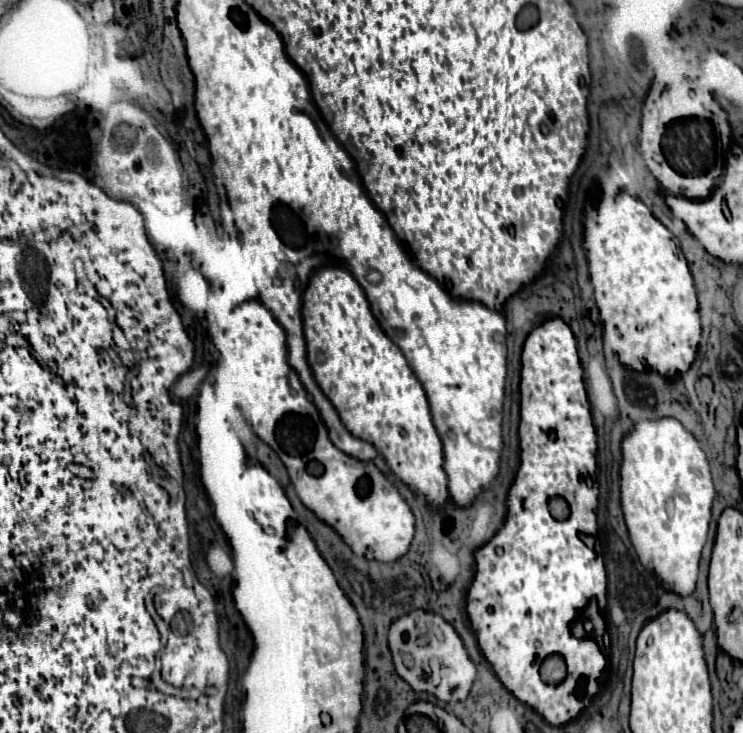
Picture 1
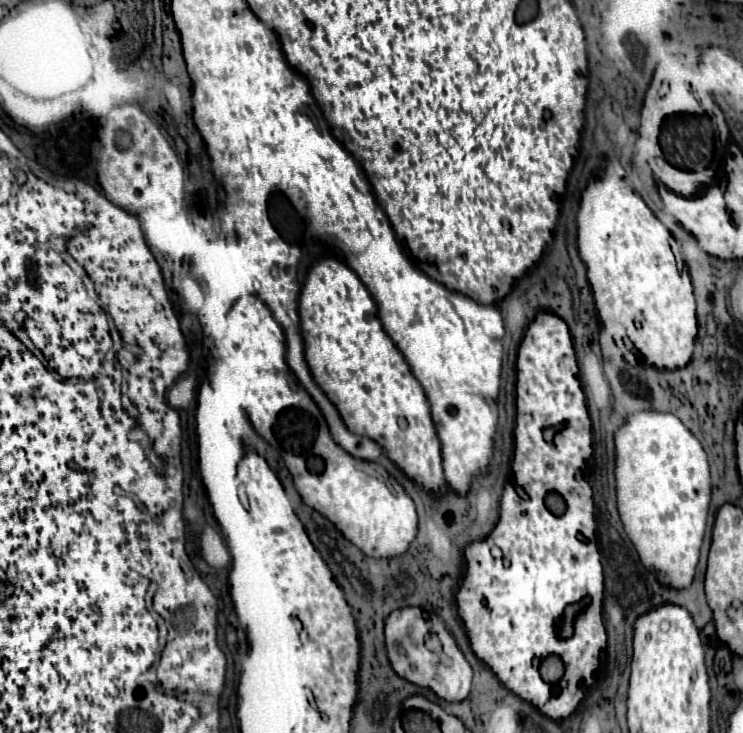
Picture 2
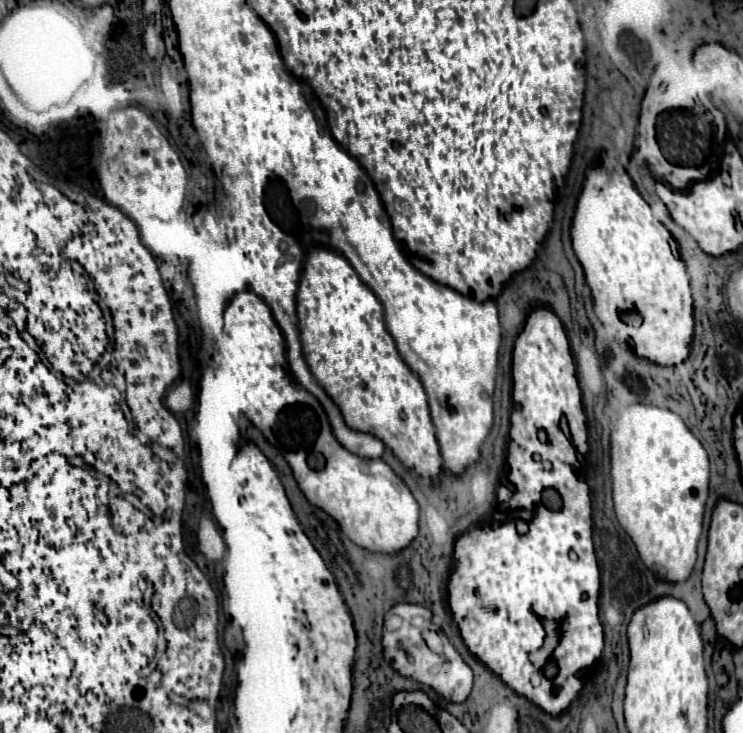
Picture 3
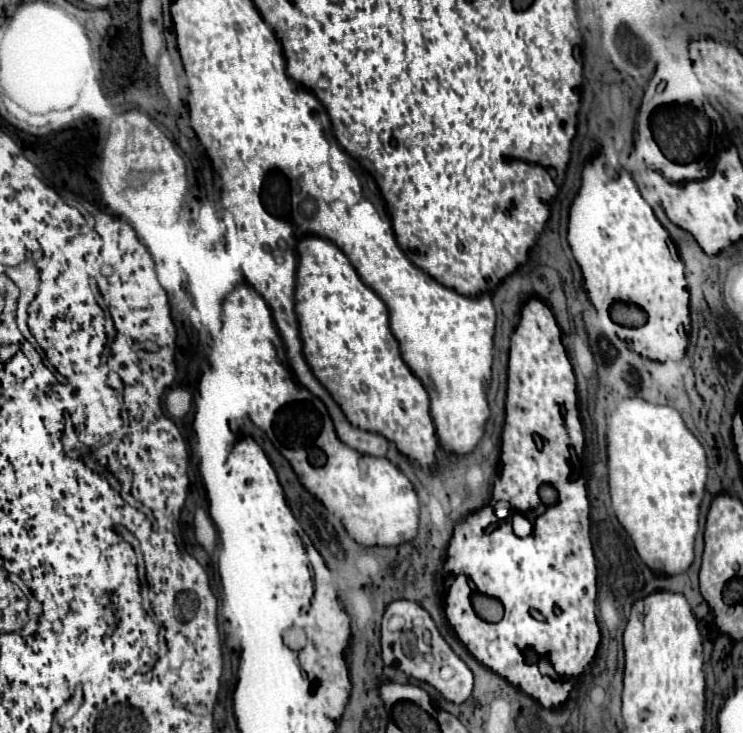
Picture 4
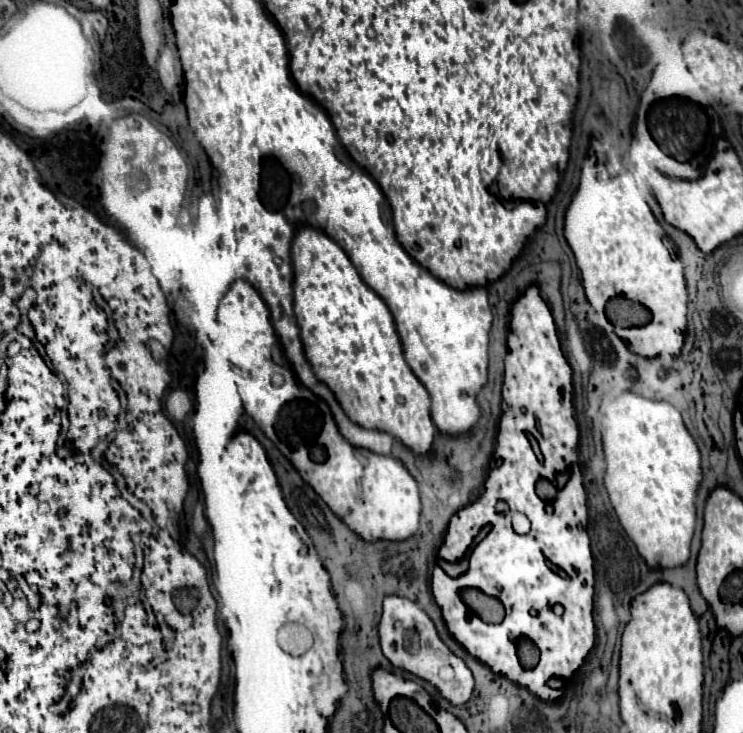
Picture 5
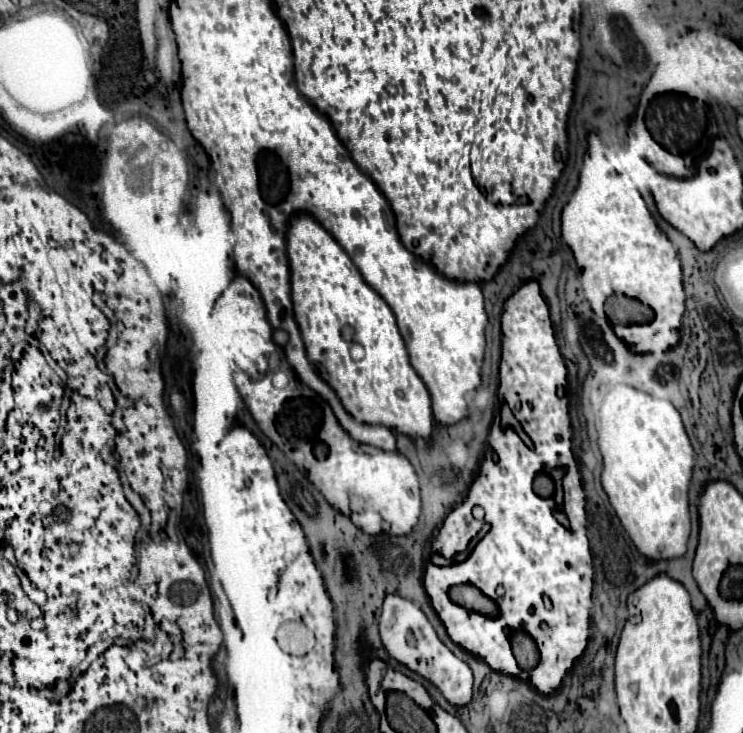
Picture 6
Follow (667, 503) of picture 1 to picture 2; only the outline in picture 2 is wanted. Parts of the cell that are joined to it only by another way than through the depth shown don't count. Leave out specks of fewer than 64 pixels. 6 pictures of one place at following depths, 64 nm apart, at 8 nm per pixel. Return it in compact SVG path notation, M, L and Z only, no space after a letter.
M642 410L626 416L622 426L614 432L616 444L616 500L622 526L638 550L640 562L658 576L658 580L672 588L688 588L694 578L698 554L706 530L710 504L710 468L702 444L692 432L670 412Z

